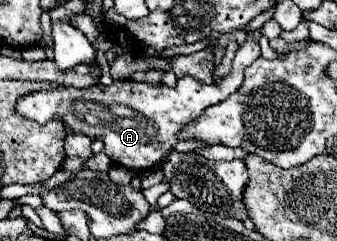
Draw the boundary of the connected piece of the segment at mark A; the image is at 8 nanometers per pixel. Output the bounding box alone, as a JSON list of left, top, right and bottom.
[16,36,260,172]

